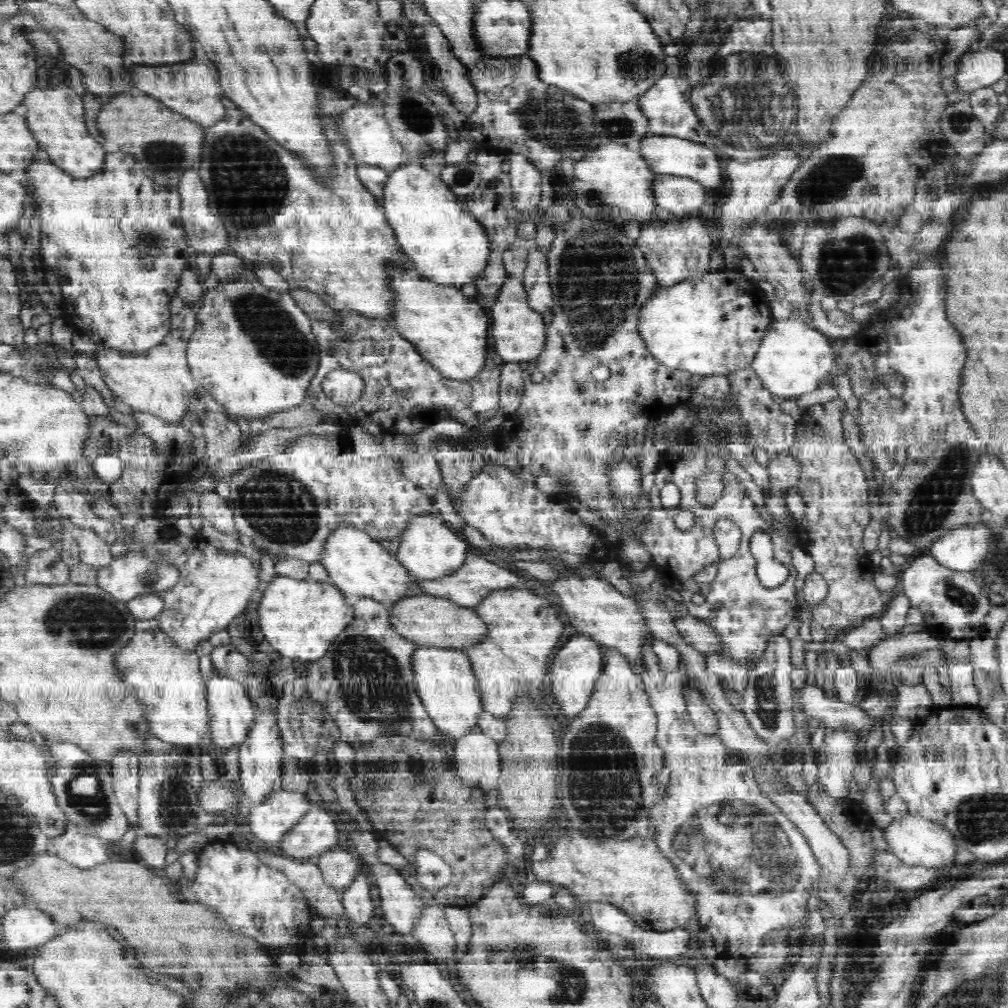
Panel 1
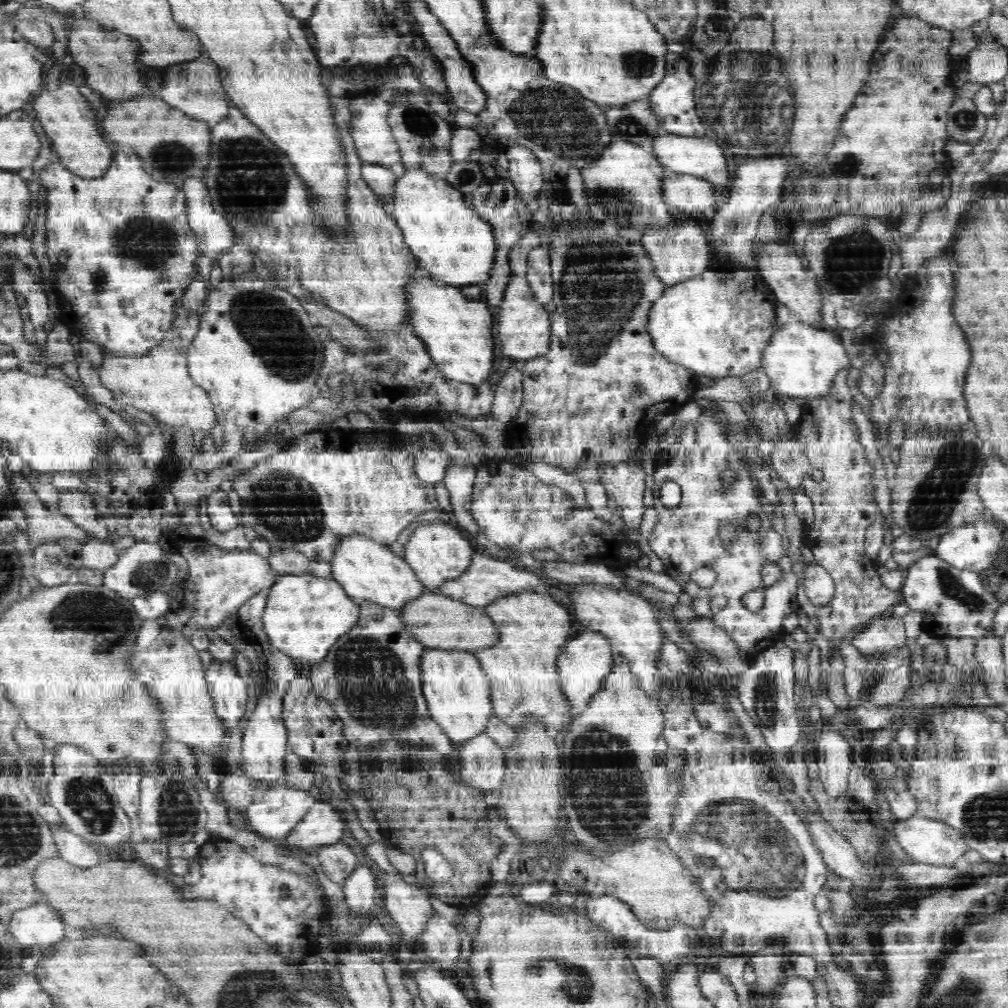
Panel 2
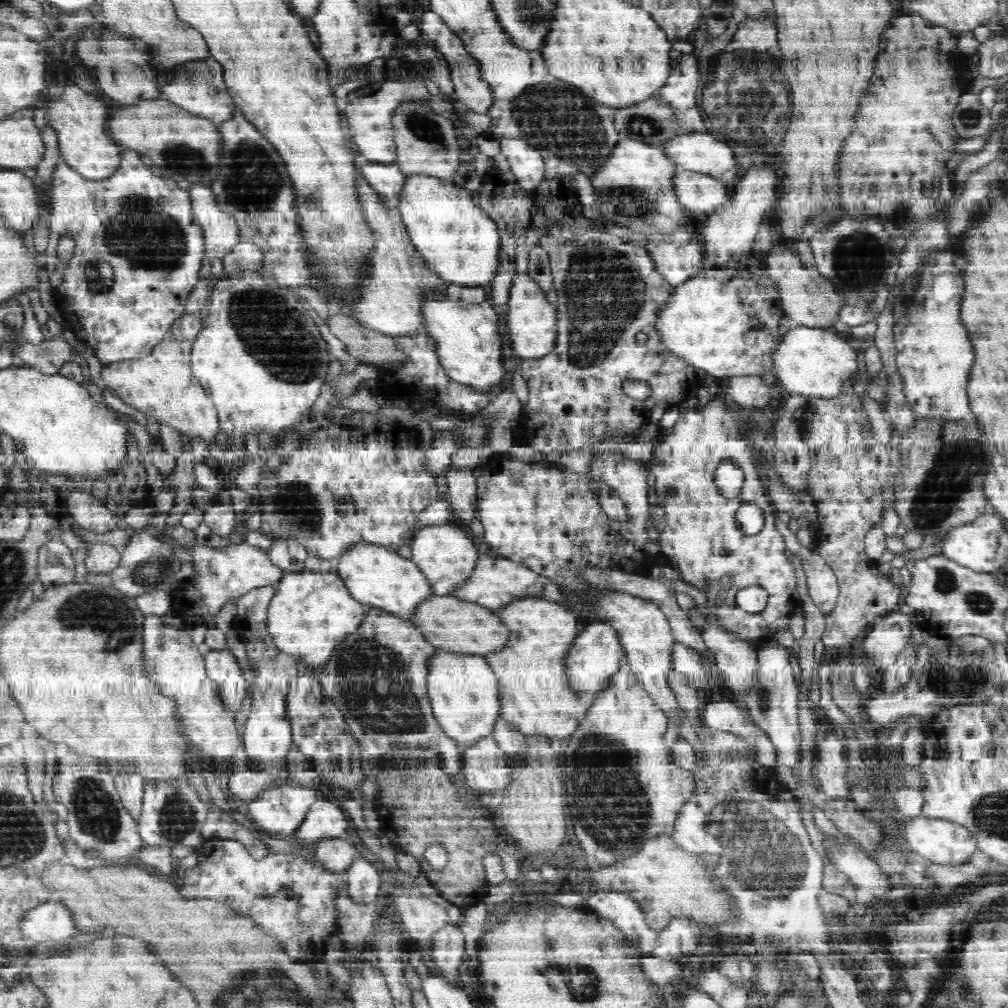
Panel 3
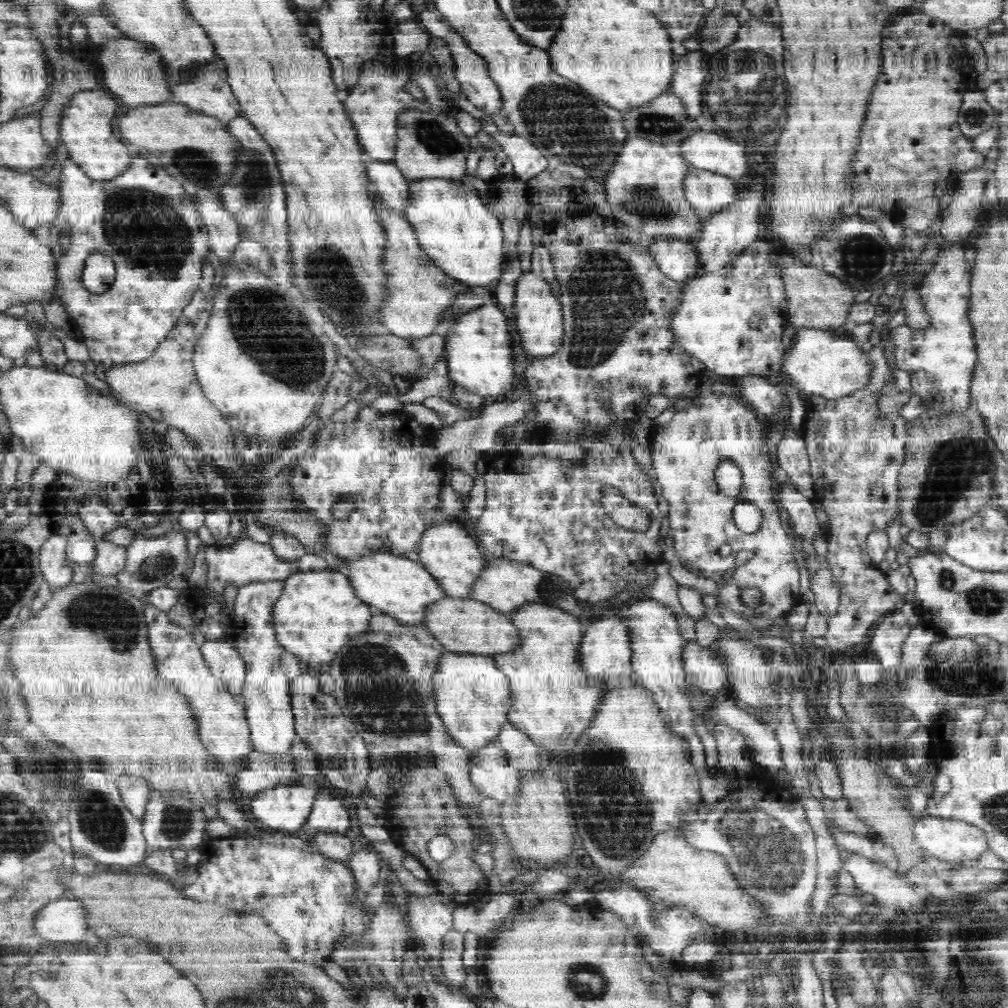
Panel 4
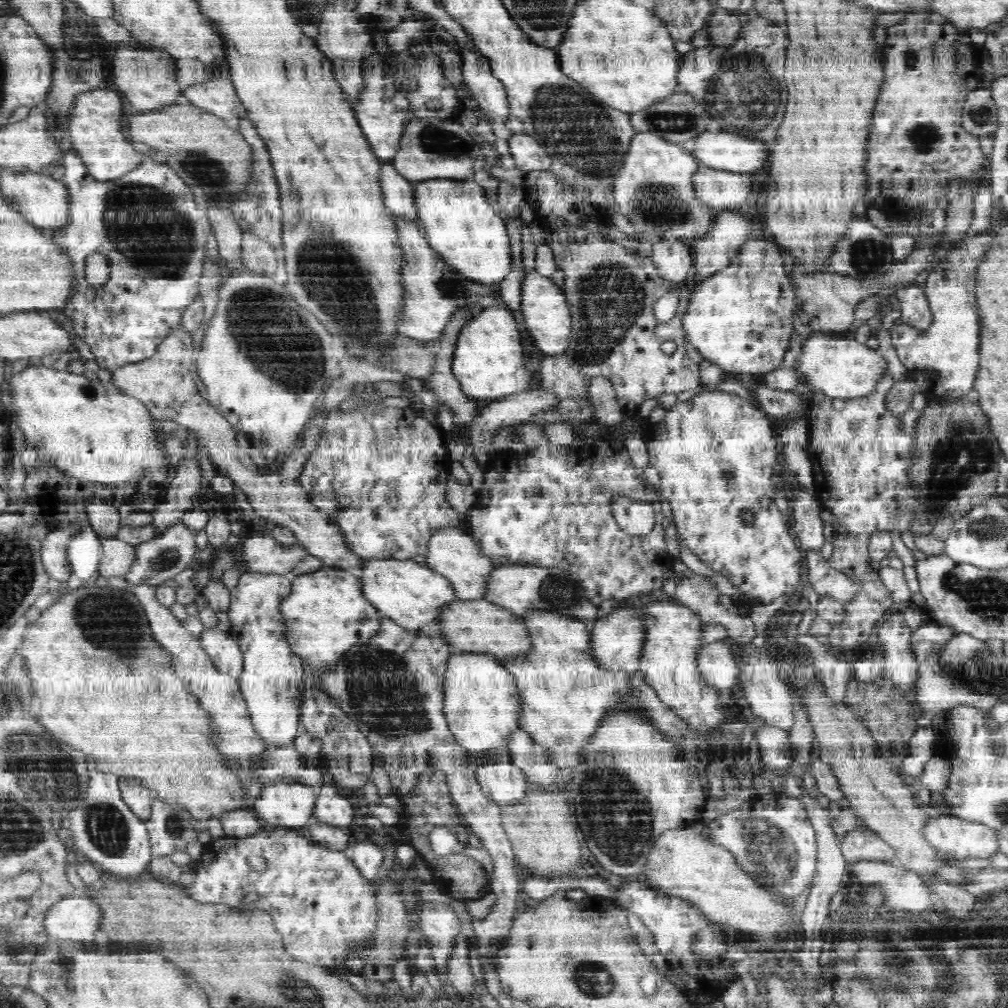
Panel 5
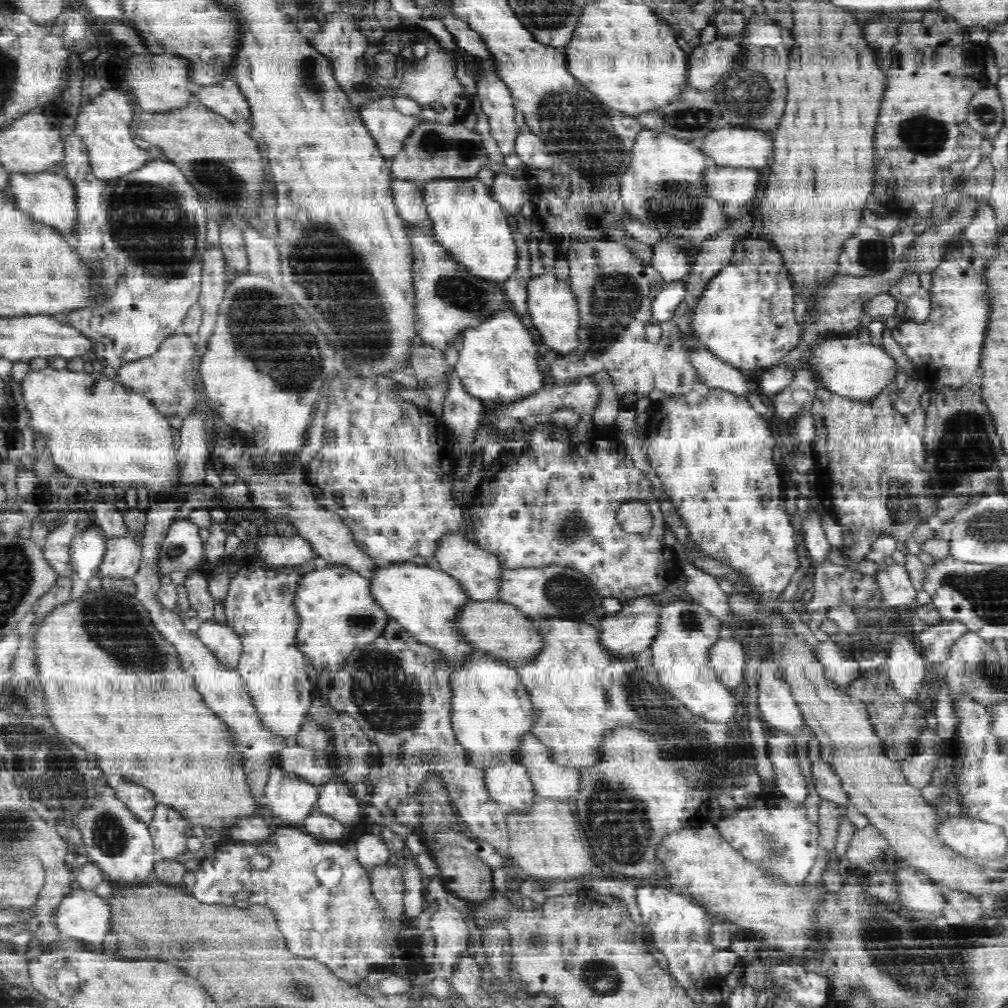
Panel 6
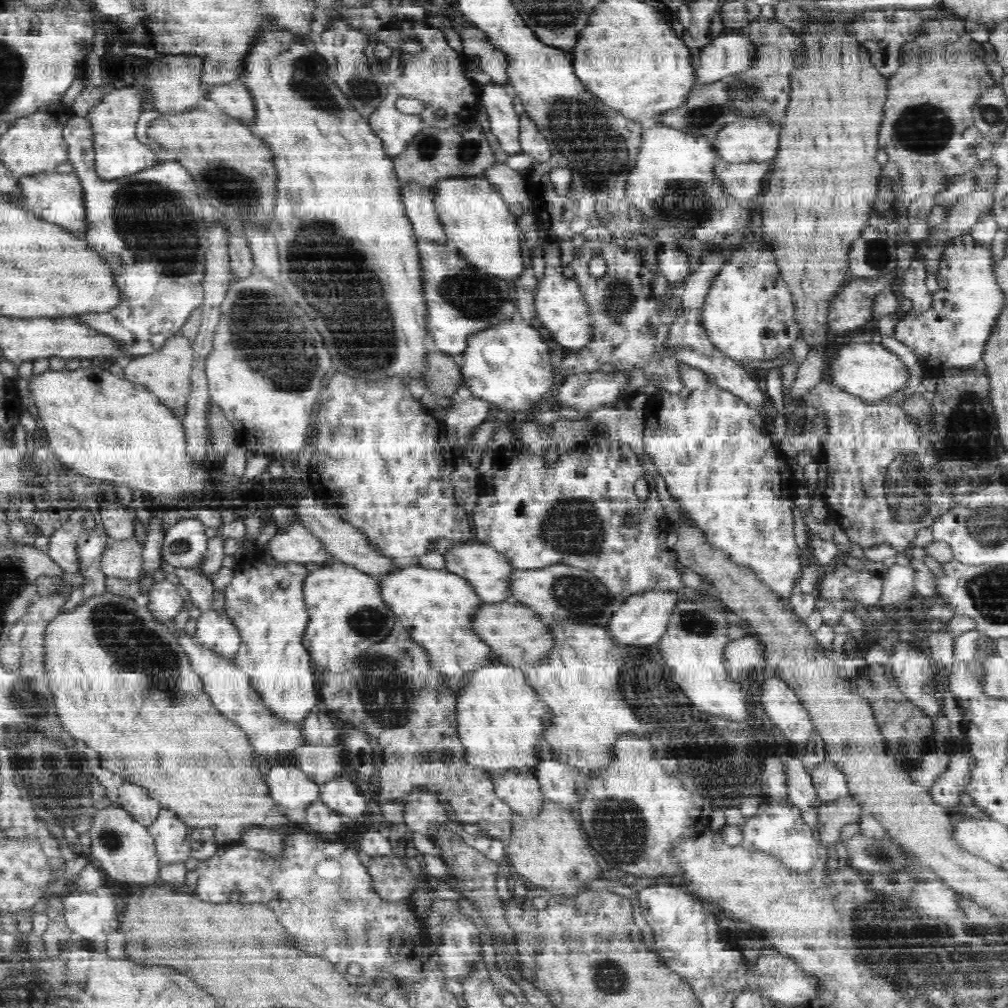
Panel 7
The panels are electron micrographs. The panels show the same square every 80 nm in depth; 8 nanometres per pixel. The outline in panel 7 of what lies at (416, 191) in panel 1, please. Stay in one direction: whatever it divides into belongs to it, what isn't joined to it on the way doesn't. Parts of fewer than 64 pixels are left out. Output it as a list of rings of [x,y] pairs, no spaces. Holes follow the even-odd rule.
[[[482,175],[473,177],[452,177],[438,184],[437,189],[431,189],[434,196],[434,205],[438,216],[443,222],[447,240],[459,248],[461,254],[469,259],[476,267],[494,274],[500,278],[514,280],[525,273],[526,261],[522,249],[522,232],[518,224],[518,216],[510,213],[509,204],[506,203],[500,189]]]

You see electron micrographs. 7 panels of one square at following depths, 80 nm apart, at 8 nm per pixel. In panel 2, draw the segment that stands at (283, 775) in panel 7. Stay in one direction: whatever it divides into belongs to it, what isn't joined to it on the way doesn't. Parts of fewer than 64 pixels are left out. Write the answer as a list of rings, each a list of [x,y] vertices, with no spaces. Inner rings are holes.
[[[280,782],[259,790],[253,801],[244,809],[244,814],[250,830],[259,833],[266,839],[273,839],[278,842],[288,837],[316,801],[317,798],[314,797],[312,791],[302,790]]]

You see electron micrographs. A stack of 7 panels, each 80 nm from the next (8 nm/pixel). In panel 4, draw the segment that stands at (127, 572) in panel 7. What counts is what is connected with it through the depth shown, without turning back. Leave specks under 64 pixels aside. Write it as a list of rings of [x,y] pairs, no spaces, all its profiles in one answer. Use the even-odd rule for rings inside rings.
[[[97,538],[98,549],[93,571],[100,576],[117,576],[126,566],[128,545],[112,542],[107,538]]]

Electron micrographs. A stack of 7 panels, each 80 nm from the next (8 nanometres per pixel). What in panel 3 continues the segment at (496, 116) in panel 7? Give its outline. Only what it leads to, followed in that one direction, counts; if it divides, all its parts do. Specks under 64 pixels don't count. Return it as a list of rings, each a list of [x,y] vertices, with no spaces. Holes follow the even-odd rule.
[[[431,8],[425,9],[420,18],[420,30],[424,39],[438,48],[444,55],[449,69],[451,70],[451,80],[455,89],[453,98],[477,113],[488,113],[495,103],[493,88],[484,80],[481,75],[481,62],[465,46],[465,42],[460,38]]]

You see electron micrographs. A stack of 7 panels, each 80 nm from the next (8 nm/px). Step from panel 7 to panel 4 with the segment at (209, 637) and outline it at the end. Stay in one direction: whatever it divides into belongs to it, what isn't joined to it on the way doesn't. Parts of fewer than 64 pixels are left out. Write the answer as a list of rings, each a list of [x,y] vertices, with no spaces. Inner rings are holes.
[[[224,636],[220,639],[206,638],[200,650],[213,674],[228,683],[232,694],[240,695],[245,678],[245,662],[232,642],[228,642]]]

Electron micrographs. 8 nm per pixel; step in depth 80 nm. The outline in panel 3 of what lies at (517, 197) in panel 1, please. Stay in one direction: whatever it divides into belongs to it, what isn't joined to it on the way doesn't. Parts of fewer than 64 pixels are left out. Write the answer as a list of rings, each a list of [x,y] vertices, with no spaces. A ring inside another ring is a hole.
[[[500,138],[502,154],[508,159],[512,174],[524,191],[534,190],[545,174],[546,162],[540,156],[539,148],[516,138]]]

